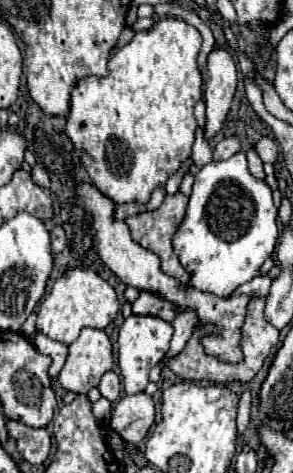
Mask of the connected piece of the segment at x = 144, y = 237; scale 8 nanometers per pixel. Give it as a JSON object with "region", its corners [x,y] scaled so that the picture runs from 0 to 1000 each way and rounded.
{"region":[[[608,404],[608,408],[594,408],[594,412],[567,412],[560,425],[553,425],[553,433],[546,433],[539,442],[526,442],[526,446],[491,446],[491,450],[471,450],[471,455],[451,455],[451,459],[430,459],[430,463],[423,463],[430,476],[437,476],[437,484],[444,484],[451,505],[457,505],[471,518],[485,518],[491,526],[532,535],[532,539],[546,543],[546,564],[553,564],[553,573],[560,573],[567,581],[608,590],[614,598],[645,598],[648,577],[614,560],[614,548],[608,548],[608,539],[594,535],[594,526],[587,526],[587,501],[601,497],[608,480],[614,480],[621,467],[628,467],[635,433],[642,433],[642,416]]]}

